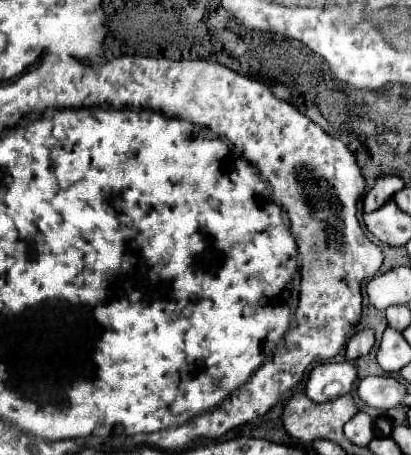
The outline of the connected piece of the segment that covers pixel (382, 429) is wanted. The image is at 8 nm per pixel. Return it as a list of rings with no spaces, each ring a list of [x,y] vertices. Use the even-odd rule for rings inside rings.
[[[386,415],[378,417],[374,421],[374,435],[376,437],[390,437],[390,433],[392,433],[392,421],[390,421],[390,417],[386,417]]]

